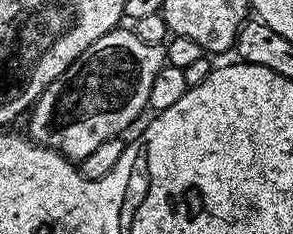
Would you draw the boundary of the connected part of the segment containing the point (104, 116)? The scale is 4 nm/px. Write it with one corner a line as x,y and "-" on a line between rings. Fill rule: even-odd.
115,28
100,36
100,40
92,43
59,78
48,84
48,88
38,97
28,114
30,141
56,150
65,158
81,160
100,144
104,144
104,140
112,140
126,132
122,130
128,129
141,116
142,110
147,109
146,101
148,92
152,92
152,80
156,80
156,72
167,65
166,48
165,45
144,44
144,40
140,40
133,29
122,29

